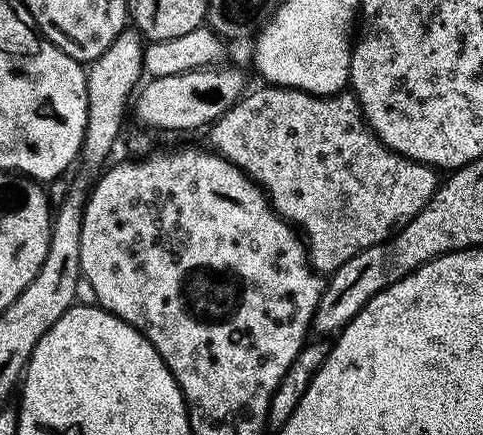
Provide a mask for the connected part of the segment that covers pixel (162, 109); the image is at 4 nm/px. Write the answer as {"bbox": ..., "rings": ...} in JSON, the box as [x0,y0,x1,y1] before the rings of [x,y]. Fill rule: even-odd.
{"bbox":[132,66,246,130],"rings":[[[236,66],[204,67],[187,70],[170,76],[151,77],[137,91],[132,104],[132,114],[137,120],[158,130],[194,130],[207,127],[219,120],[230,107],[236,105],[246,93],[244,74]]]}

